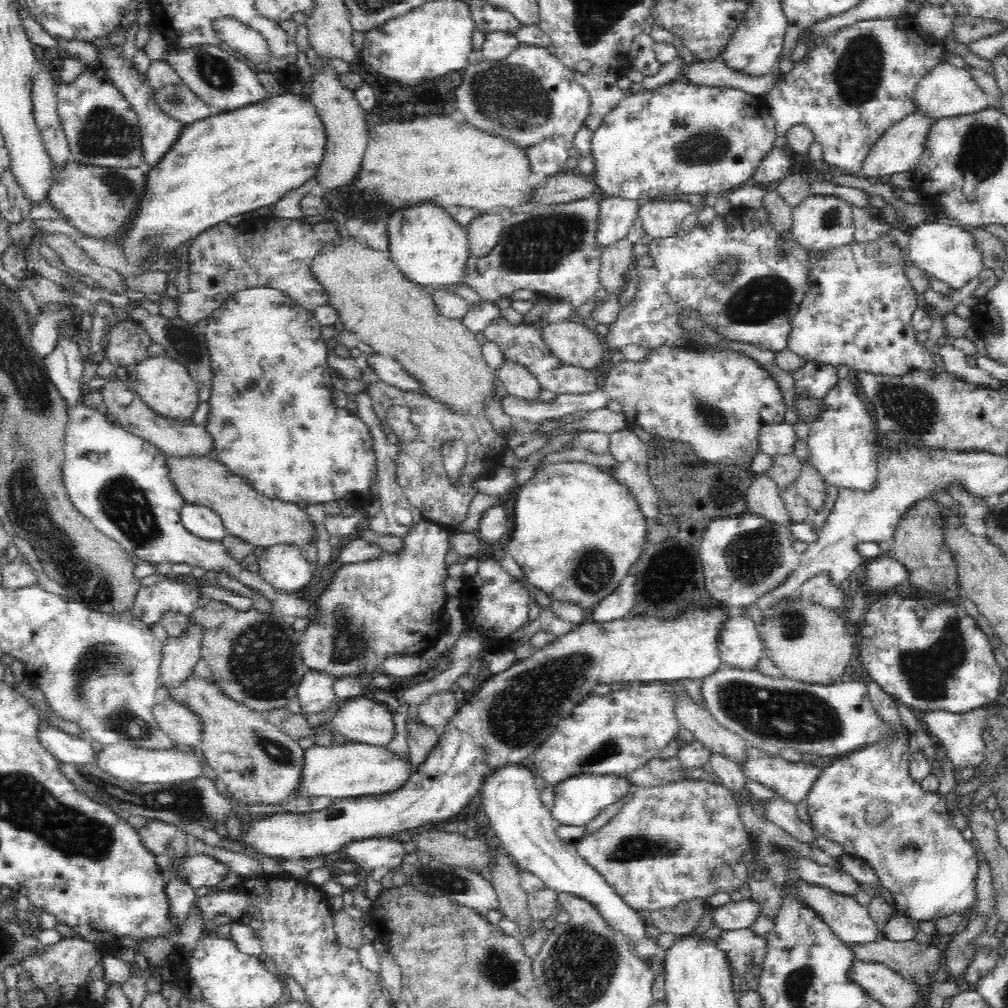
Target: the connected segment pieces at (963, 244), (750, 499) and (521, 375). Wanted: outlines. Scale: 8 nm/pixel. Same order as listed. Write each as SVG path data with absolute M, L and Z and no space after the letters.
M940 220L910 229L907 258L926 276L947 282L952 290L961 288L974 277L979 277L984 268L980 250L972 234L961 226Z
M768 474L754 476L750 486L746 488L744 502L746 510L778 524L786 525L790 519L779 488Z
M505 362L497 370L496 376L502 380L506 390L517 399L526 402L539 402L542 388L537 378L532 376L525 368Z

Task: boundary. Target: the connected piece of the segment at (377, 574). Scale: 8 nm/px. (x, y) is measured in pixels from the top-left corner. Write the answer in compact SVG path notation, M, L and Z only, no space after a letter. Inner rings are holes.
M420 521L404 536L406 550L402 554L387 553L382 560L339 564L334 581L316 602L324 615L322 624L307 626L303 633L299 633L299 649L306 669L326 674L332 680L351 678L360 672L373 672L386 655L415 655L434 648L444 626L441 612L447 594L444 591L443 576L446 572L443 566L449 550L449 532L436 523Z

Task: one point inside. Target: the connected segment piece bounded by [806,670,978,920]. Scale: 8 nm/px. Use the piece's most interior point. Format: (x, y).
(929, 868)

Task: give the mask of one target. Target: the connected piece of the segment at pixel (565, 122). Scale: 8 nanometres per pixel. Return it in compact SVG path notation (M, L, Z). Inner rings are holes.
M520 41L502 60L490 62L483 60L474 65L468 64L465 70L466 80L462 80L464 86L460 86L456 92L456 105L466 114L466 120L470 120L476 126L484 126L484 130L496 130L496 134L504 134L506 138L516 139L516 142L526 149L534 174L545 177L567 171L568 150L574 147L576 134L592 114L592 97L556 55L548 53L546 49ZM504 62L516 64L516 68L520 70L526 68L528 72L504 74Z

